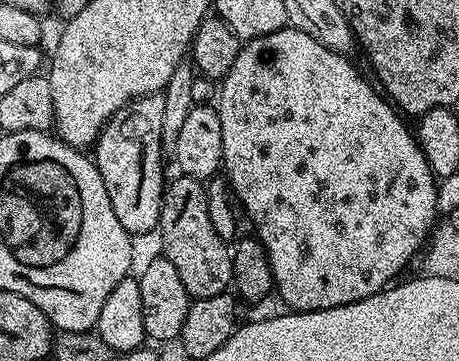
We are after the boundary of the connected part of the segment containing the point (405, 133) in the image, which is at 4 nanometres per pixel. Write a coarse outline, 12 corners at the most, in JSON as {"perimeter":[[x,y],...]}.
{"perimeter":[[287,25],[216,99],[291,312],[385,291],[439,184],[346,59]]}

